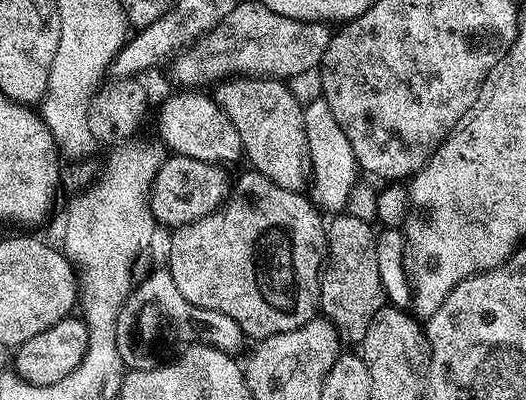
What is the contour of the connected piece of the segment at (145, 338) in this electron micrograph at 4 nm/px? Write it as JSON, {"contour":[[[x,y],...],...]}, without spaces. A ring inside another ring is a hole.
{"contour":[[[167,268],[151,271],[141,283],[138,281],[132,287],[129,297],[122,304],[117,325],[112,327],[111,334],[114,346],[112,349],[119,355],[126,371],[142,369],[141,349],[196,344],[237,356],[247,345],[243,328],[239,328],[239,324],[235,324],[231,316],[223,316],[223,312],[211,312],[211,308],[199,308],[199,304],[191,304],[191,300],[186,300],[183,292],[175,288],[175,280]]]}

